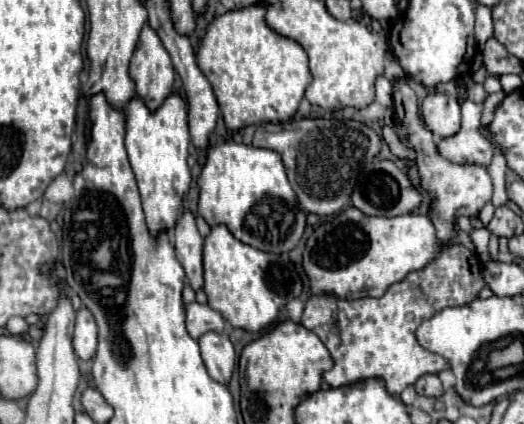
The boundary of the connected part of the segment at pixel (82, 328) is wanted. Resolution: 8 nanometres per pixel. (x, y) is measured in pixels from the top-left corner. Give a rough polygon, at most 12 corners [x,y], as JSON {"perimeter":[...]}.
{"perimeter":[[87,308],[77,312],[73,348],[81,360],[97,350],[97,324]]}

